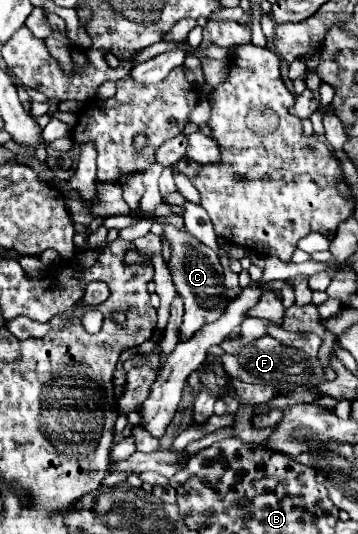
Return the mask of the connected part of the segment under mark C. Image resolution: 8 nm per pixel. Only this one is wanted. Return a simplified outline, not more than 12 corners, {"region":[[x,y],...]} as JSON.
{"region":[[162,224],[184,300],[178,342],[214,322],[228,302],[214,250]]}

